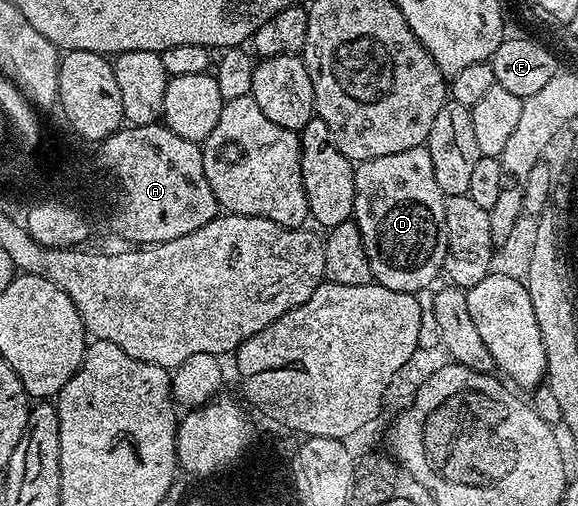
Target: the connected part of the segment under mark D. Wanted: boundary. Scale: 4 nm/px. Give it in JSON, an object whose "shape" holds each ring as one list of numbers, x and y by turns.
{"shape":[[425,146,407,148,407,152,395,152,392,156,379,156,375,160,360,163,355,169,355,208,352,221,356,222,363,236,363,248,369,257,373,282,395,292,417,294,425,290,445,265,445,221,443,208,446,195,435,184,435,168,431,168,431,156]]}

